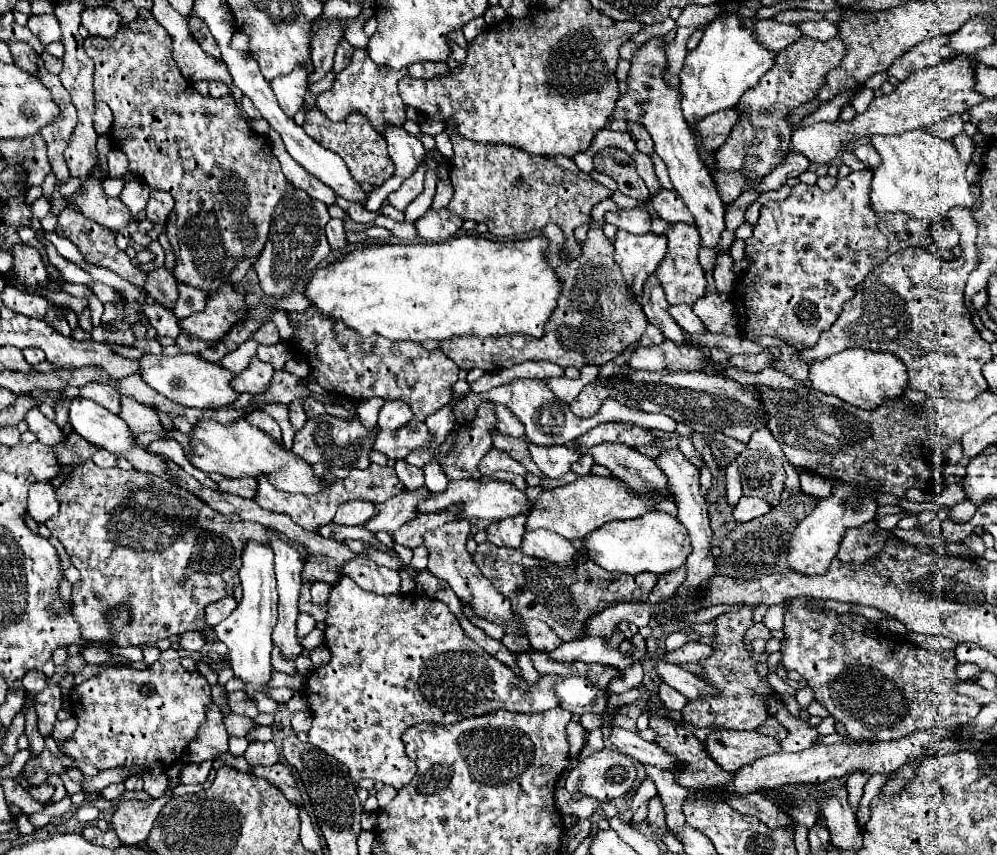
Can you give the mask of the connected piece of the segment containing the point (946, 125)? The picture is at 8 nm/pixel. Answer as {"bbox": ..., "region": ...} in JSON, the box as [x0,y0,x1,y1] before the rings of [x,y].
{"bbox":[928,117,964,141],"region":[[[948,117],[948,119],[944,119],[944,121],[936,123],[936,125],[930,125],[928,131],[932,135],[936,135],[936,137],[942,137],[942,139],[950,141],[950,139],[954,139],[962,131],[962,125],[964,123],[962,123],[960,117]]]}

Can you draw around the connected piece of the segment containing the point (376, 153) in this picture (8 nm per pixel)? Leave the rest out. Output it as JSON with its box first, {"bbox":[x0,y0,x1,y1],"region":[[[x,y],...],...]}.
{"bbox":[302,109,394,187],"region":[[[310,109],[306,113],[306,121],[304,121],[302,127],[322,147],[338,153],[344,159],[344,163],[348,165],[348,171],[352,173],[352,177],[358,183],[370,183],[370,185],[376,187],[376,185],[382,185],[386,179],[392,177],[394,165],[392,165],[392,161],[388,157],[386,141],[384,141],[384,137],[380,133],[376,133],[372,129],[372,125],[368,123],[368,119],[364,115],[360,117],[360,113],[352,113],[344,121],[332,123],[322,113],[318,113],[318,109]]]}

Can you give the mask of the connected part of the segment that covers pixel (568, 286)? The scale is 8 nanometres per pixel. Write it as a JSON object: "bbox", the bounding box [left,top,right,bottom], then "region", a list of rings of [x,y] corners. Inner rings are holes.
{"bbox":[440,219,648,372],"region":[[[590,219],[588,241],[582,243],[582,257],[554,267],[560,277],[562,291],[558,305],[548,317],[544,335],[540,339],[528,335],[512,337],[452,337],[440,341],[440,349],[460,367],[480,367],[485,372],[510,368],[524,361],[552,361],[560,367],[584,367],[586,363],[608,363],[622,349],[636,343],[644,333],[648,321],[636,299],[628,295],[620,267],[614,263],[612,241]]]}

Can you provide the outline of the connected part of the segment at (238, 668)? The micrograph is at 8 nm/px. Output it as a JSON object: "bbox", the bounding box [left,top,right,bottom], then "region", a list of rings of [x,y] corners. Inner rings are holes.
{"bbox":[214,541,280,713],"region":[[[246,541],[242,551],[242,567],[240,567],[240,581],[244,587],[244,597],[240,605],[232,611],[228,619],[224,619],[220,625],[214,627],[214,633],[218,641],[226,643],[230,649],[230,665],[234,675],[244,683],[242,691],[244,695],[256,703],[260,713],[276,713],[280,709],[280,703],[266,695],[268,681],[272,677],[272,665],[270,665],[270,653],[272,653],[272,629],[276,625],[276,575],[274,575],[274,553],[266,543],[260,541]]]}

